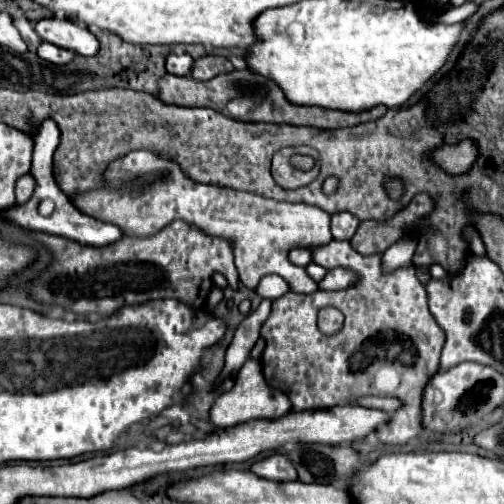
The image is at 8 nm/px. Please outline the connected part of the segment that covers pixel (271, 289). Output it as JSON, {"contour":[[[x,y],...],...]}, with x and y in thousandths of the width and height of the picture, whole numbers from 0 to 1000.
{"contour":[[[528,546],[516,554],[516,562],[508,569],[508,581],[528,593],[552,593],[571,577],[575,577],[571,562],[556,546]]]}

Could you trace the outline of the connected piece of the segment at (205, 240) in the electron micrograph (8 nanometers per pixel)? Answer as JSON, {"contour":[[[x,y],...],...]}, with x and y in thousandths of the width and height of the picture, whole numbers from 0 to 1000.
{"contour":[[[341,438],[298,470],[242,470],[238,478],[206,490],[163,486],[95,462],[67,462],[63,470],[95,486],[107,502],[107,526],[60,565],[63,589],[79,601],[139,613],[151,625],[190,621],[198,629],[214,629],[246,605],[329,589],[397,613],[425,569],[425,542],[440,542],[452,554],[454,567],[472,573],[474,550],[464,530],[460,478],[409,466],[401,454],[369,438]]]}

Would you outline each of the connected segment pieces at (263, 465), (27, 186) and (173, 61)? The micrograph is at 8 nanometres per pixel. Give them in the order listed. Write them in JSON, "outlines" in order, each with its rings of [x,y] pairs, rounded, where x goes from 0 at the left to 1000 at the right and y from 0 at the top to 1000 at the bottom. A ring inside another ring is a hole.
{"outlines":[[[[544,899],[536,907],[524,907],[508,919],[500,919],[496,935],[504,935],[512,946],[536,950],[536,954],[587,954],[591,950],[591,938],[587,938],[579,915],[556,899]]],[[[48,347],[40,351],[40,359],[32,363],[32,403],[36,407],[48,407],[60,391],[63,391],[63,379],[67,379],[67,355],[60,347]]],[[[341,105],[341,109],[329,113],[329,141],[341,145],[341,149],[361,153],[361,149],[373,149],[377,145],[381,125],[385,125],[385,117],[373,105],[365,105],[365,109],[345,109]]]]}

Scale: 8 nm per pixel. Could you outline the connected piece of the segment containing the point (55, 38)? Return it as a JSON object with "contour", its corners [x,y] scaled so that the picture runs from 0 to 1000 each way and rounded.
{"contour":[[[83,38],[71,46],[71,65],[83,73],[83,81],[139,97],[167,113],[183,113],[198,97],[194,77],[175,58],[135,38]]]}

